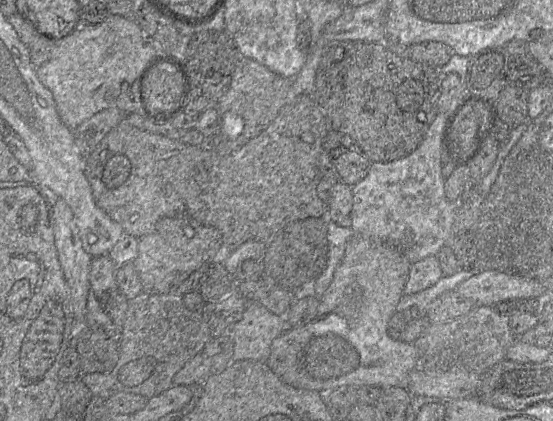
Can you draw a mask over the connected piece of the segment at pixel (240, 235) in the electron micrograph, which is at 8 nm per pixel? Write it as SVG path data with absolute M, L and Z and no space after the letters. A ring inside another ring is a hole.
M310 94L300 95L291 102L286 103L276 118L264 131L233 153L216 153L215 150L210 147L184 144L168 137L120 122L105 135L95 150L85 158L84 172L92 188L96 204L113 220L121 225L124 234L140 238L153 232L156 224L162 218L175 217L177 215L189 215L201 224L214 227L221 232L223 243L212 261L224 263L232 252L247 241L257 240L266 243L267 245L277 232L294 221L310 217L320 218L327 216L327 204L318 197L317 186L322 178L319 169L319 156L324 149L323 141L329 130L328 122L323 111L319 108Z

